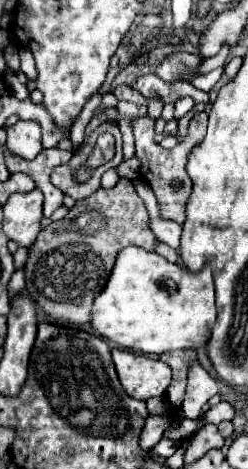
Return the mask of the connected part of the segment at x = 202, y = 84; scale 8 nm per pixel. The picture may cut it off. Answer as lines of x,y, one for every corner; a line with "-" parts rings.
207,73
207,75
199,75
199,77
193,79
193,85
195,85
197,89
209,93
209,91
215,87
215,83
219,81
219,77
221,77
221,73

